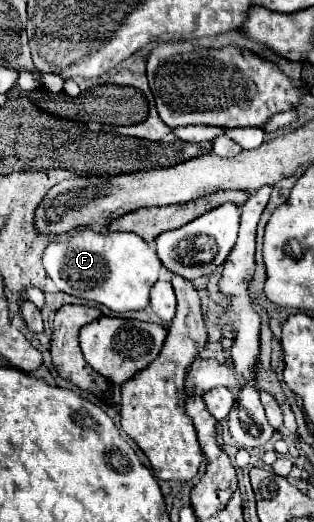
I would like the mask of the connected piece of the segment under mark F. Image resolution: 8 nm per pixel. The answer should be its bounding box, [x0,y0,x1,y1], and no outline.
[43,228,161,314]

